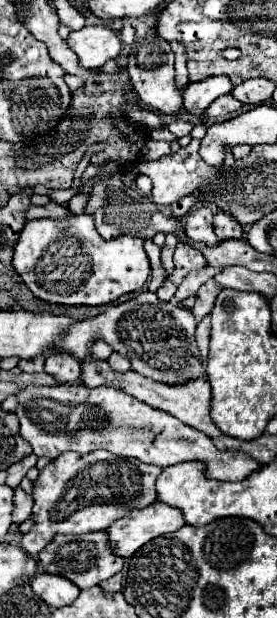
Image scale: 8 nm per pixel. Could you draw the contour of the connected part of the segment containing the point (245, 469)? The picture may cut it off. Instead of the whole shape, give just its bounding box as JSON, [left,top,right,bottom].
[17,383,259,481]

